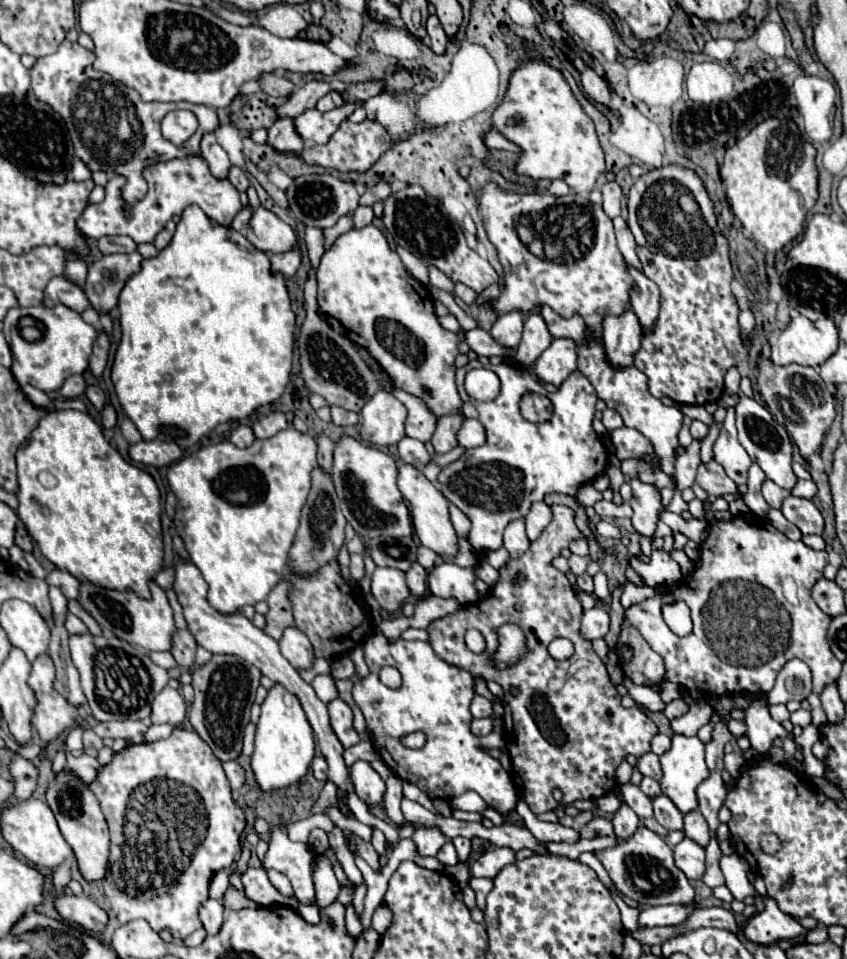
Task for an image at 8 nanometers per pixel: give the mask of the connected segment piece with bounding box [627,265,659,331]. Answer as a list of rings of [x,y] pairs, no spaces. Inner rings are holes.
[[[627,265],[629,275],[633,277],[633,289],[637,289],[637,293],[633,293],[633,311],[637,313],[641,327],[645,331],[649,331],[657,319],[659,313],[659,287],[647,279],[639,269]]]

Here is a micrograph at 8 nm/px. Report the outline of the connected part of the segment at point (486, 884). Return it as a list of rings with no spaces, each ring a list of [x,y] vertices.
[[[471,877],[469,885],[477,895],[477,907],[485,909],[485,897],[493,889],[493,879],[489,879],[489,877],[481,877],[481,879],[479,877]]]

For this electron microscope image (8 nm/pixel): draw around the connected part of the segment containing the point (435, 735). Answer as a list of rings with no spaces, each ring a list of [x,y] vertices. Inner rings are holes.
[[[377,628],[361,643],[361,649],[363,649],[365,661],[369,665],[369,675],[359,679],[353,685],[353,699],[365,715],[367,733],[369,733],[375,749],[379,751],[383,761],[391,763],[387,767],[395,775],[399,775],[403,781],[415,783],[423,793],[431,795],[431,799],[435,799],[435,797],[453,799],[465,791],[475,791],[485,799],[485,803],[489,807],[493,807],[501,815],[509,815],[517,805],[517,787],[513,785],[511,775],[501,767],[499,759],[495,759],[487,753],[487,749],[491,749],[491,747],[501,747],[503,739],[499,743],[499,741],[495,741],[495,735],[493,737],[489,735],[489,741],[481,741],[469,729],[469,723],[473,719],[471,711],[469,711],[469,703],[475,695],[473,693],[473,675],[465,669],[457,669],[457,667],[449,665],[447,661],[441,661],[433,653],[433,647],[427,641],[389,641]],[[383,667],[399,669],[399,673],[403,677],[403,685],[399,689],[389,689],[379,681],[379,671]],[[399,731],[425,731],[427,733],[425,747],[419,751],[405,749],[399,743]]]

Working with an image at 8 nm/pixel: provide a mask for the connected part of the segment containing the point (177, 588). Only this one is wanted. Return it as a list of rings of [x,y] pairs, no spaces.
[[[175,553],[175,581],[173,581],[173,591],[177,595],[177,601],[183,607],[183,615],[187,621],[187,629],[193,633],[195,641],[207,649],[209,653],[231,653],[237,657],[243,657],[247,661],[251,661],[265,677],[269,677],[273,683],[283,683],[291,693],[295,693],[307,713],[307,719],[315,731],[315,737],[319,741],[319,747],[327,759],[329,765],[329,779],[335,781],[337,787],[345,789],[345,793],[353,791],[351,779],[347,775],[347,767],[343,763],[341,751],[343,745],[337,741],[337,735],[333,733],[331,725],[329,725],[329,715],[327,715],[327,705],[315,695],[315,689],[305,683],[301,679],[301,675],[291,667],[291,663],[281,655],[279,643],[271,637],[267,637],[259,627],[255,627],[245,615],[241,613],[233,613],[233,617],[225,617],[223,613],[217,613],[217,609],[213,609],[207,601],[207,585],[205,579],[201,577],[201,571],[191,563],[191,561],[183,561],[177,553]]]

